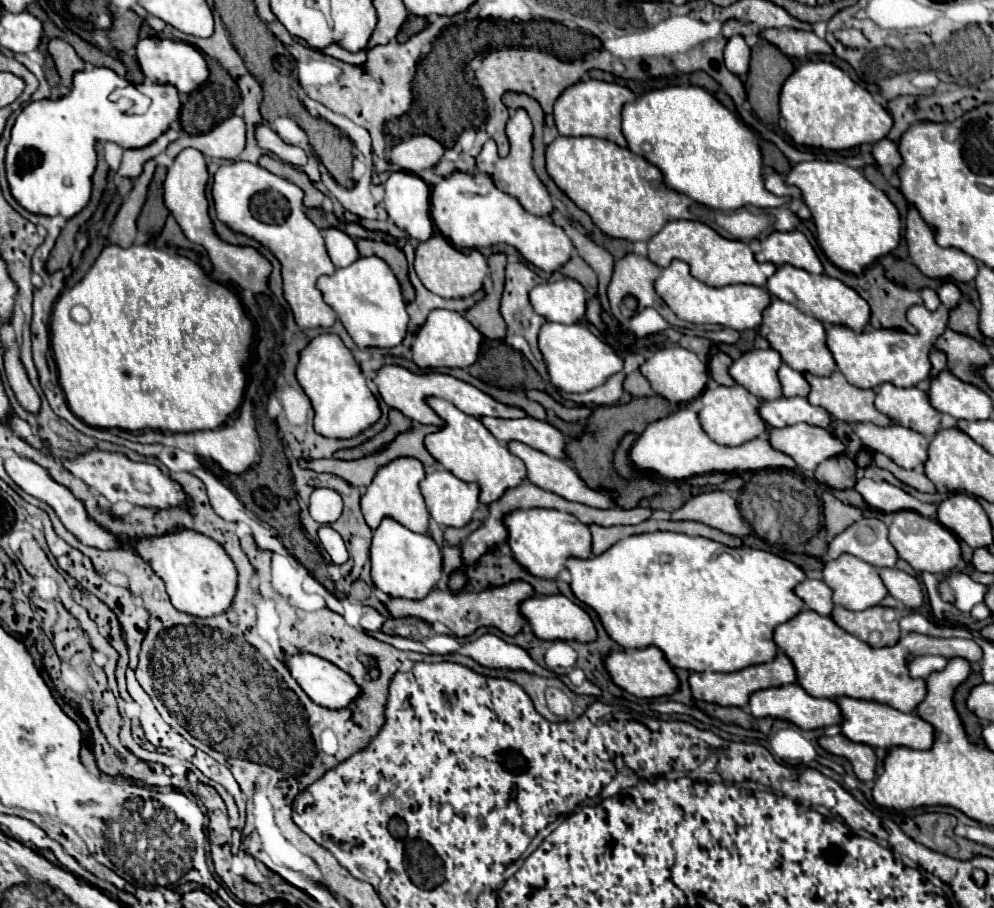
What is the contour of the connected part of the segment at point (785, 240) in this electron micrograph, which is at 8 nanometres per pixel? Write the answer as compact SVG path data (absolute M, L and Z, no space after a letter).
M771 232L765 240L761 240L759 252L755 254L757 262L771 262L775 266L779 264L795 264L797 268L803 268L807 272L821 274L823 266L805 238L803 232Z

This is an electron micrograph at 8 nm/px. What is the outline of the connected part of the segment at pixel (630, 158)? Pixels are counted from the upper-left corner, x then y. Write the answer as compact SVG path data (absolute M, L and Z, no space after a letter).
M557 136L547 146L547 172L561 192L565 192L581 210L585 210L593 224L611 238L625 238L631 242L649 240L665 226L665 222L699 220L719 232L723 238L735 240L729 232L717 226L717 212L713 208L703 204L699 206L699 202L691 200L689 196L671 190L657 166L647 162L643 156L633 154L629 148L621 148L609 140L593 136Z

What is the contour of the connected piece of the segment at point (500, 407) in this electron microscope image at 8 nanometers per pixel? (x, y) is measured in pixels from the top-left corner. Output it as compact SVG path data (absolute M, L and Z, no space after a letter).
M383 366L379 368L377 376L375 376L375 384L377 384L377 390L383 398L383 402L389 406L389 408L395 408L399 412L403 412L409 420L413 422L421 422L421 424L435 424L439 426L441 420L437 418L437 414L427 406L425 398L427 396L439 396L439 398L445 398L449 402L453 402L461 412L465 414L471 414L475 418L479 416L497 416L497 418L523 418L525 412L519 410L519 408L513 408L513 406L505 406L497 400L493 400L489 394L477 390L475 386L463 382L463 380L457 380L453 376L447 376L447 374L439 374L439 372L425 372L425 374L415 374L403 366Z

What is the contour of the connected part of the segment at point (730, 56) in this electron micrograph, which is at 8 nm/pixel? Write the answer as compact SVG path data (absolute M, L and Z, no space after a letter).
M741 36L729 38L729 42L725 46L725 66L727 66L727 70L737 74L737 76L745 76L747 70L749 70L749 54L751 54L751 50Z

